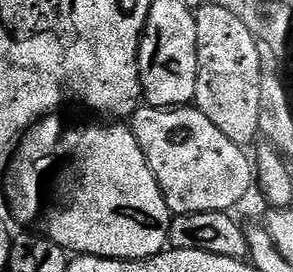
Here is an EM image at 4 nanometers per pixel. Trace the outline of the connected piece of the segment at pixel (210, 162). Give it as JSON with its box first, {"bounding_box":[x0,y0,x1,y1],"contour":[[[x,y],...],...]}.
{"bounding_box":[130,106,254,216],"contour":[[[141,106],[130,117],[130,127],[134,138],[138,138],[138,146],[142,146],[142,154],[146,154],[146,162],[150,170],[154,170],[154,178],[166,198],[166,206],[173,216],[198,214],[199,212],[231,213],[235,204],[240,204],[254,188],[254,164],[247,156],[245,149],[239,144],[230,142],[206,114],[202,114],[195,106],[179,108],[153,108]]]}

